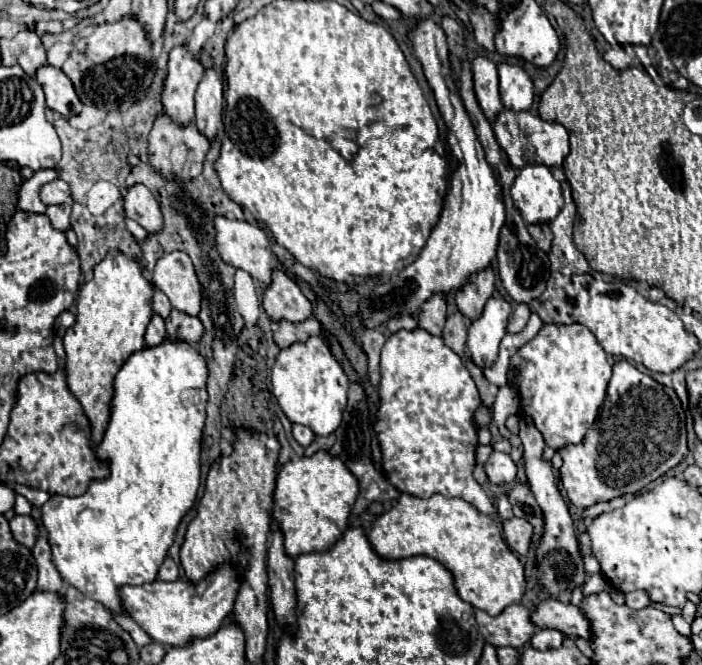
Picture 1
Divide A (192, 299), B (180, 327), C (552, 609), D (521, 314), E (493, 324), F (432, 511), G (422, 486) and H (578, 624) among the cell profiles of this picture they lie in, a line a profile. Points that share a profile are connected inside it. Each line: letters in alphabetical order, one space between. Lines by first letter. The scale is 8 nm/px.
A
B
C H
D
E
F
G

